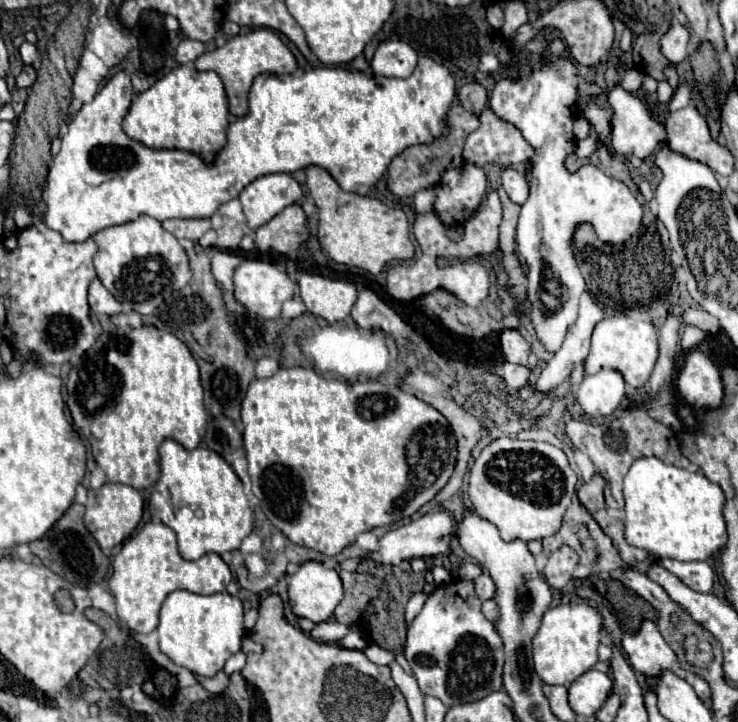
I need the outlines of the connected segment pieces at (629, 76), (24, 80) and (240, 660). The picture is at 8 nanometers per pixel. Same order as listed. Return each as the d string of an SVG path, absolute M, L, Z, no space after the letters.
M629 70L629 72L625 72L625 76L619 80L619 86L621 88L625 88L627 92L637 92L639 88L641 88L641 80L645 78L645 74L643 72L639 72L639 70Z
M23 66L21 74L15 78L17 88L29 88L35 82L35 70L31 66Z
M243 651L232 655L224 666L224 671L231 675L235 672L240 672L246 664L246 654Z

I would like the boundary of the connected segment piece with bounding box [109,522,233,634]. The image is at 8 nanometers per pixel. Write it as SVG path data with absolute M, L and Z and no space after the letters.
M147 522L141 530L137 530L129 540L125 540L121 552L113 560L113 576L109 578L109 588L117 600L117 616L127 622L127 626L133 632L139 634L149 634L151 630L157 628L159 624L159 608L163 600L173 592L173 590L189 590L195 594L215 594L215 592L225 592L225 586L231 582L231 570L229 566L221 560L219 554L209 552L201 556L195 562L183 560L177 552L177 538L175 532L161 524L161 522Z

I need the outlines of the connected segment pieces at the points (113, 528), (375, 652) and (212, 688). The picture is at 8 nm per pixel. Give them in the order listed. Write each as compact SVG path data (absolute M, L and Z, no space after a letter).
M105 482L97 490L89 490L87 494L87 522L85 528L93 534L101 550L109 556L113 546L121 545L126 538L131 536L131 532L137 528L139 520L143 516L143 498L141 494L127 486L127 484L113 484Z
M369 643L362 649L362 651L366 654L369 660L378 665L389 665L395 660L392 653L379 647L375 643Z
M223 670L217 672L213 678L203 678L203 676L195 676L195 678L197 678L197 682L199 682L207 692L211 692L211 694L223 692L225 686L227 686L227 682L229 682L229 676L227 676Z

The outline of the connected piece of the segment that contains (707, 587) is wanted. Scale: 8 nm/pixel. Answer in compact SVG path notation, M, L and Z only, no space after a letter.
M663 558L659 562L661 562L663 568L673 572L675 576L679 576L689 588L693 588L697 592L711 592L715 574L713 574L713 568L707 562L685 564L685 562L679 562L679 560L669 560L669 558Z

